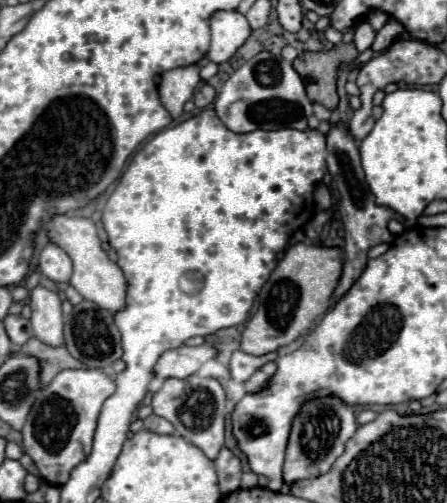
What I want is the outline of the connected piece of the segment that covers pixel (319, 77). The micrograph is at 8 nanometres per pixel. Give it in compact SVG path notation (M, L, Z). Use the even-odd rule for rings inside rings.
M353 42L337 44L331 50L321 52L303 52L295 58L293 66L299 76L305 80L307 96L311 102L323 104L325 108L333 110L339 102L335 82L337 82L337 68L343 62L351 62L357 58L357 50Z

